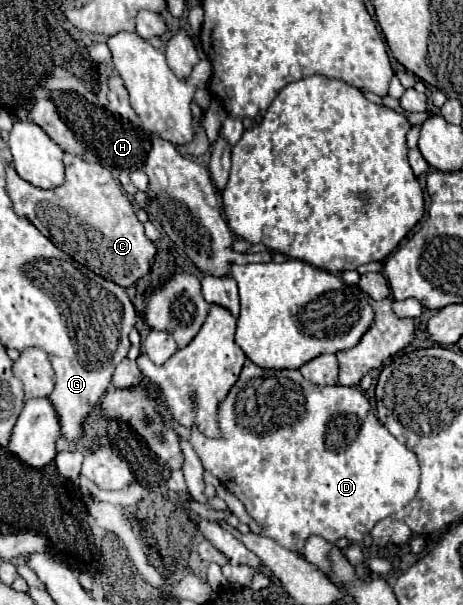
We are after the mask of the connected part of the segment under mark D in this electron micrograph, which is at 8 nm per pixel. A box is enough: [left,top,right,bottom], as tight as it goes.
[190,360,420,550]

